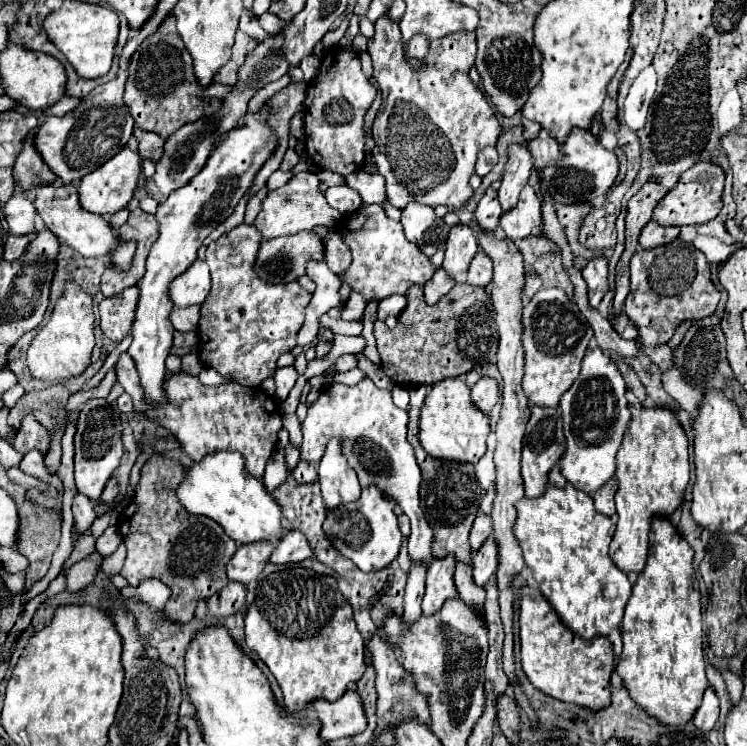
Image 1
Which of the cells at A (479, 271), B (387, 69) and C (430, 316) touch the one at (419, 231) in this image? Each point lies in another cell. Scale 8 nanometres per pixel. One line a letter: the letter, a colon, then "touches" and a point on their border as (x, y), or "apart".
A: apart
B: touches (418, 202)
C: apart

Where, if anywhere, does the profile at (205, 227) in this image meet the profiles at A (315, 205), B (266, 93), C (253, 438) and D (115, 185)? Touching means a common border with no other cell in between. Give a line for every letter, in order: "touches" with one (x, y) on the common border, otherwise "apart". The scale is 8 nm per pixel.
A: apart
B: touches (257, 109)
C: touches (142, 386)
D: apart

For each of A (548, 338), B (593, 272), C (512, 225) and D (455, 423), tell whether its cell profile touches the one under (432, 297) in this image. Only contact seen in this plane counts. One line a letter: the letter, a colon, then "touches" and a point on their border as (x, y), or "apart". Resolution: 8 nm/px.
A: apart
B: apart
C: apart
D: apart

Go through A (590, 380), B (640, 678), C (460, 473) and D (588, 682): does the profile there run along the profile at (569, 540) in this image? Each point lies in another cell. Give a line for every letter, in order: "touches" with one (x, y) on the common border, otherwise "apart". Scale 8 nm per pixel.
A: touches (578, 489)
B: touches (625, 605)
C: apart
D: touches (564, 622)

